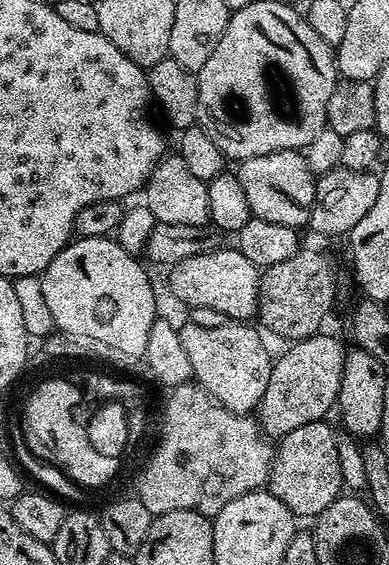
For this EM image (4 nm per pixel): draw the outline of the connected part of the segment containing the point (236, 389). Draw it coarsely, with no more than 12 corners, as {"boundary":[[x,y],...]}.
{"boundary":[[251,323],[179,329],[194,380],[254,414],[272,354]]}

